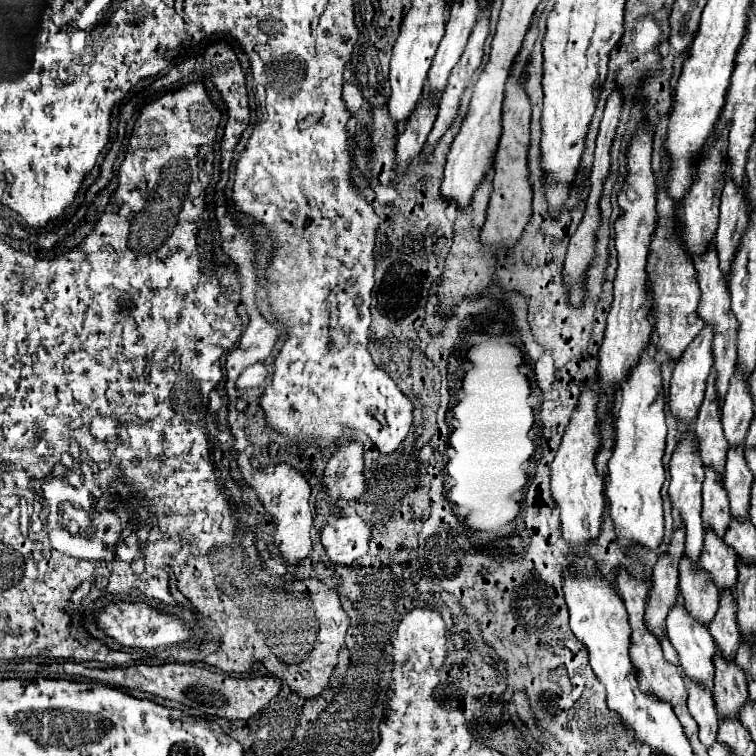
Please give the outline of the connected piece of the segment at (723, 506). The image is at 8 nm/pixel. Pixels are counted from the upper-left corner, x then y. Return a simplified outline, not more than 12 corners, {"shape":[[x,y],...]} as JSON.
{"shape":[[706,467],[704,525],[722,537],[732,517],[720,475]]}

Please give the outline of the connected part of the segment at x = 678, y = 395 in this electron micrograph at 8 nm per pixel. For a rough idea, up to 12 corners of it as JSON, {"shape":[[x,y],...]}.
{"shape":[[706,325],[676,361],[670,409],[690,425],[712,369],[714,329]]}

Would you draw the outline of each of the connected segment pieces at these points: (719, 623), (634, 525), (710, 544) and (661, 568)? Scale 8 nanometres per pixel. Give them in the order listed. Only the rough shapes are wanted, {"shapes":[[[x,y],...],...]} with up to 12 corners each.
{"shapes":[[[730,591],[720,593],[712,623],[708,625],[722,655],[736,655],[740,641]],[[658,361],[622,381],[606,497],[622,547],[664,537]],[[706,527],[700,565],[734,591],[734,549]],[[684,525],[658,557],[646,601],[646,625],[660,639],[678,597]]]}

